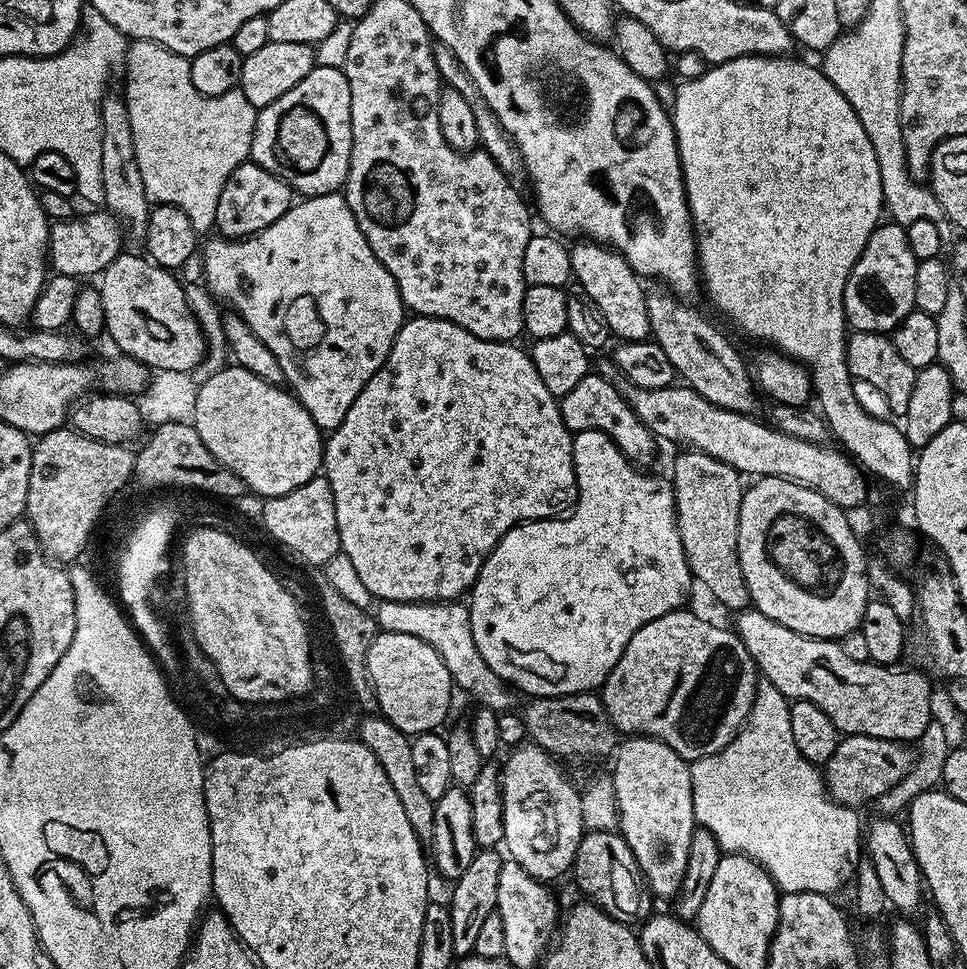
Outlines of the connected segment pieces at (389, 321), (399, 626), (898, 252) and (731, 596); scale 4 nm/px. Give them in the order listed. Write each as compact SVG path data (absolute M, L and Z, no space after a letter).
M340 192L309 196L293 203L289 212L282 214L282 218L278 218L278 222L266 226L266 230L248 236L245 240L231 241L216 238L216 241L209 246L208 257L204 260L204 276L203 279L216 300L220 302L229 300L230 303L236 304L235 311L248 323L250 330L258 334L258 338L262 338L266 350L270 350L270 354L278 358L278 366L282 366L282 374L287 387L294 393L300 405L308 411L310 418L314 418L314 422L321 430L337 428L342 418L346 418L346 410L354 406L354 398L362 394L362 386L366 386L366 382L370 382L370 378L374 378L374 374L386 362L390 354L390 346L406 319L404 299L400 297L400 291L390 270L386 270L386 266L378 262L374 250L370 250L370 242L366 242L347 200Z
M393 600L381 601L374 612L377 627L383 632L413 634L422 638L434 650L438 650L438 658L446 662L446 670L450 670L450 678L457 689L469 692L481 708L489 708L497 714L509 711L513 707L513 689L486 666L486 658L478 654L478 646L474 646L474 634L470 630L468 605L464 602L422 602L404 603Z
M884 222L877 226L874 234L870 234L870 242L866 242L866 250L862 250L858 262L854 262L854 270L850 270L850 278L846 282L844 319L847 327L857 332L891 333L898 322L915 309L914 274L917 263L906 238L905 225Z
M686 450L682 452L674 462L672 468L672 476L670 475L670 483L672 486L672 493L676 499L676 521L678 522L678 534L682 538L682 550L686 554L686 562L688 563L688 568L691 570L695 583L700 584L721 604L724 608L729 608L732 614L737 614L744 609L749 607L750 601L748 598L748 587L746 586L746 578L742 578L742 562L738 558L738 518L740 517L740 503L744 497L745 485L742 481L741 473L735 472L732 467L726 466L725 463L718 461L717 459L710 458L704 452L698 452L695 450Z

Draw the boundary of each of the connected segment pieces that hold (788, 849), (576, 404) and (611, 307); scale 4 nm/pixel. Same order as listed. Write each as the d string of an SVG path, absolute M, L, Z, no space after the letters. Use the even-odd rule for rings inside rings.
M759 679L756 685L754 702L751 704L750 714L740 728L740 732L731 742L719 751L716 755L708 755L704 759L693 761L689 768L691 770L692 797L694 798L694 812L697 823L714 834L719 842L721 851L731 855L748 856L752 860L759 862L768 871L776 887L783 893L822 893L833 895L835 891L848 883L855 877L856 868L862 858L862 824L860 828L860 815L855 809L847 808L843 804L837 803L829 797L824 784L821 769L812 764L808 759L803 758L798 746L795 745L794 734L791 733L791 723L789 710L791 703L776 686L765 679Z
M589 374L582 378L582 382L578 382L578 386L574 386L574 390L570 390L570 394L559 397L559 401L562 422L566 422L572 433L586 430L604 432L635 468L651 469L651 464L656 460L657 437L653 436L652 431L641 422L638 414L634 414L626 398L612 385L611 380L599 374Z
M591 238L581 239L581 244L572 244L570 248L570 262L572 263L572 275L575 283L586 294L590 294L590 299L598 302L598 307L602 309L602 315L606 318L606 326L609 333L617 341L623 342L626 340L646 340L652 336L652 327L650 326L650 310L646 306L646 298L648 292L643 288L641 277L637 276L626 262L626 258L620 252L615 252L613 248L606 244L598 244Z

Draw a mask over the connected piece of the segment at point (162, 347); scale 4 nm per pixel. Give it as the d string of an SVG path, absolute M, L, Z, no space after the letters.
M143 255L140 256L116 256L114 262L110 262L110 266L106 266L98 277L102 307L106 310L104 332L120 347L117 349L121 353L132 356L139 364L145 364L149 370L195 373L196 368L204 361L205 337L184 297L185 285L176 281L172 277L175 275L169 269L158 266Z

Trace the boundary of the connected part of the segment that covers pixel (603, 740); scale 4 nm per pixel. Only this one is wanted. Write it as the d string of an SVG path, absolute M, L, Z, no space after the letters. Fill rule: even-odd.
M595 691L571 692L569 696L538 696L527 702L528 709L522 712L527 739L553 757L604 756L617 747L618 733L606 714L603 699Z

